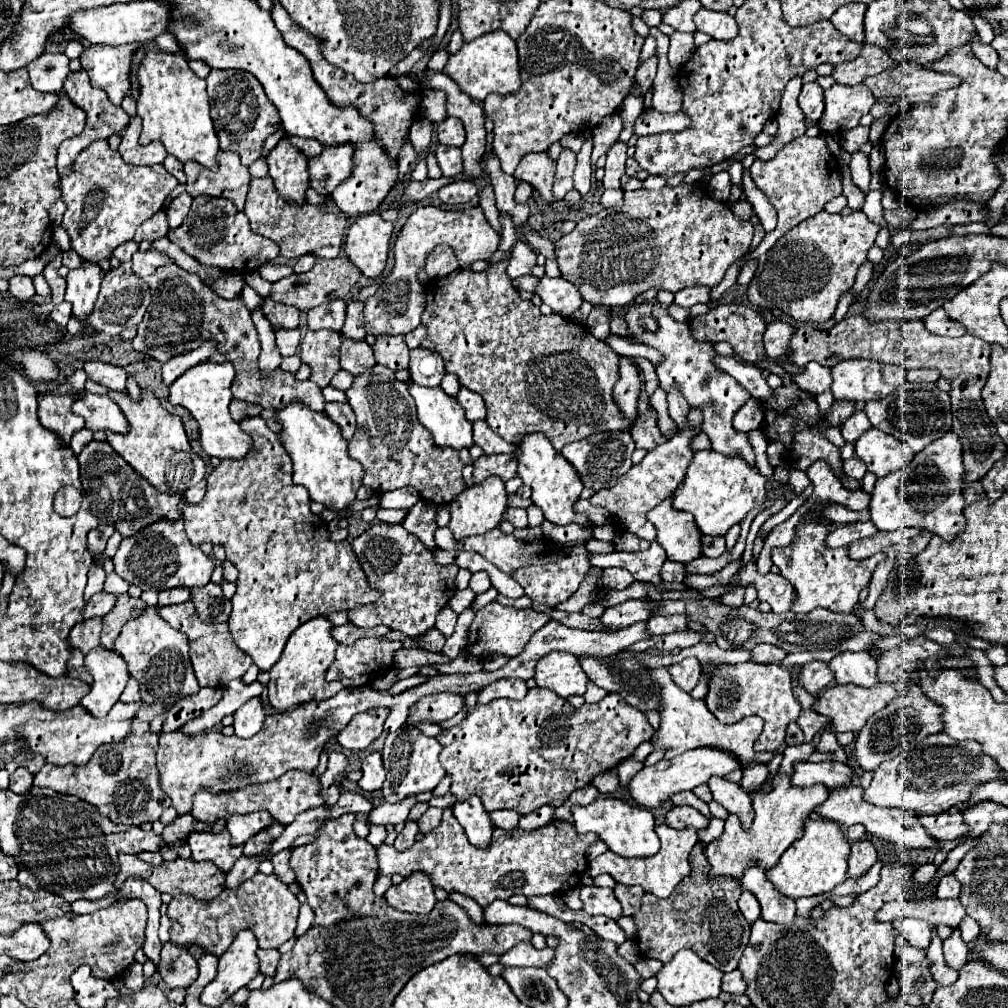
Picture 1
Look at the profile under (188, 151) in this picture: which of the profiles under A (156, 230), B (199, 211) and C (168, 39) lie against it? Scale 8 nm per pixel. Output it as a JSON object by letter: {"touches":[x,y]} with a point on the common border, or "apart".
{"A":"apart","B":"apart","C":{"touches":[174,53]}}

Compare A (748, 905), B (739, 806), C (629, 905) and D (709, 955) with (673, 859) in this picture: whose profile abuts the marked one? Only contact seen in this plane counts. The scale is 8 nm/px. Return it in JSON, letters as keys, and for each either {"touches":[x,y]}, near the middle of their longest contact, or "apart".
{"A":"apart","B":"apart","C":{"touches":[632,885]},"D":{"touches":[680,882]}}

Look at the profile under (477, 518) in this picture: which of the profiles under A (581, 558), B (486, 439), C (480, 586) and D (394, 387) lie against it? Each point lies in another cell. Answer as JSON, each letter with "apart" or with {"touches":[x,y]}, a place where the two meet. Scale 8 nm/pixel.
{"A":{"touches":[477,534]},"B":"apart","C":"apart","D":{"touches":[457,495]}}

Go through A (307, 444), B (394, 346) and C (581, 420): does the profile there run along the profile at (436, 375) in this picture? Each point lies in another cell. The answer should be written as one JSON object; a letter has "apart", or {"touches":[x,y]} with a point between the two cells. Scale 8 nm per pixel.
{"A":"apart","B":{"touches":[408,359]},"C":{"touches":[436,353]}}

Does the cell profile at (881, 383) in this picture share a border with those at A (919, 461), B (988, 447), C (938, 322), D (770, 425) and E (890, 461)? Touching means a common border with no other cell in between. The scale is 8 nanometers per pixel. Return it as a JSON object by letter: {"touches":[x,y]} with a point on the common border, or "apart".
{"A":"apart","B":{"touches":[871,360]},"C":"apart","D":{"touches":[844,399]},"E":"apart"}

